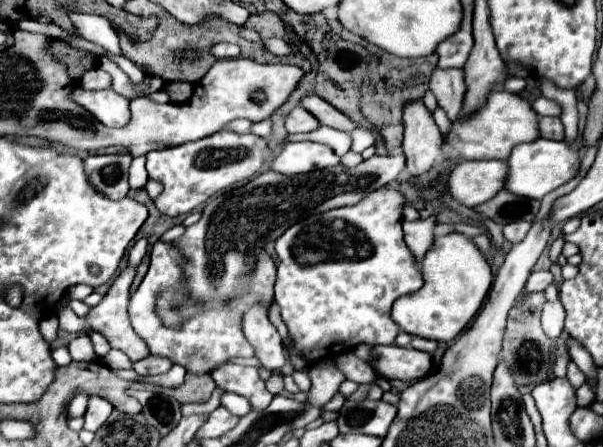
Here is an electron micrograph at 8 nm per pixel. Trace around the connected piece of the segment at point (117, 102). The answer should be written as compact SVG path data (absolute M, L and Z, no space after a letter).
M75 86L69 92L69 98L79 102L81 108L89 110L107 127L120 128L129 122L129 100L111 88L99 92L87 92L81 86Z

